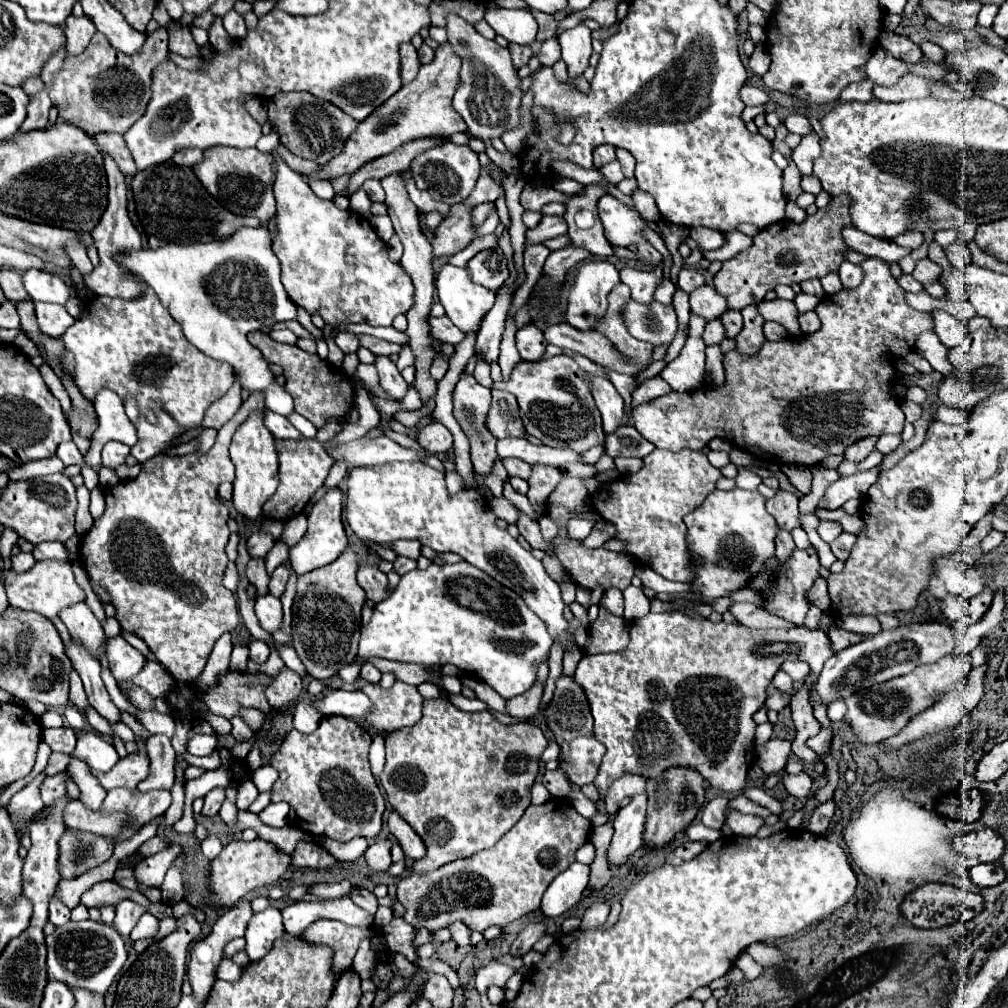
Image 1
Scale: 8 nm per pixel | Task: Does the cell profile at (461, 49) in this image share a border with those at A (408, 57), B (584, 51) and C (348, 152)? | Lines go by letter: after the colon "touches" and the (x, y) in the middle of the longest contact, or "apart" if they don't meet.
A: apart
B: apart
C: touches (456, 86)

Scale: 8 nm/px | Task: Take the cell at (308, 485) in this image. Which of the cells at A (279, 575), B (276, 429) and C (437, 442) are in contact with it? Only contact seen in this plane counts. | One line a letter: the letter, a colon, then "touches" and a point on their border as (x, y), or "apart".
A: apart
B: touches (289, 438)
C: apart

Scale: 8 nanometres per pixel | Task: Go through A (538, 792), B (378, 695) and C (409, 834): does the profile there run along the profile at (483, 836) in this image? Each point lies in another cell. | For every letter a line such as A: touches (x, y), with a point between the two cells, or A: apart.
A: touches (530, 791)
B: touches (409, 725)
C: touches (415, 832)

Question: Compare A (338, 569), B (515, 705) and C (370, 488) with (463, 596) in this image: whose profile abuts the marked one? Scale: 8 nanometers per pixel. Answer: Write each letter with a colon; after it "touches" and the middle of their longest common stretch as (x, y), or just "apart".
A: touches (358, 641)
B: touches (523, 692)
C: touches (513, 592)

